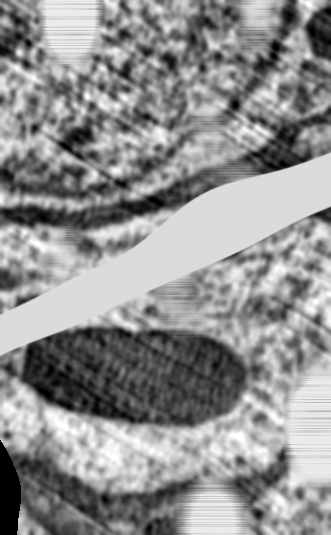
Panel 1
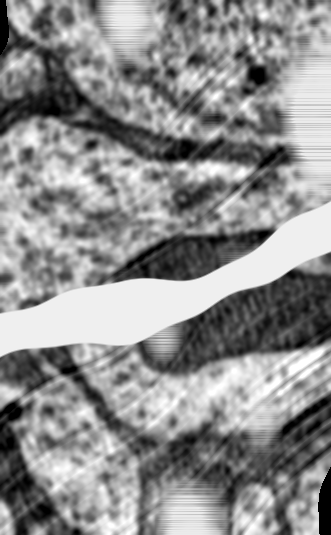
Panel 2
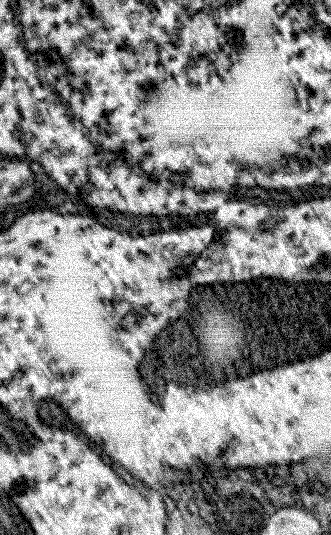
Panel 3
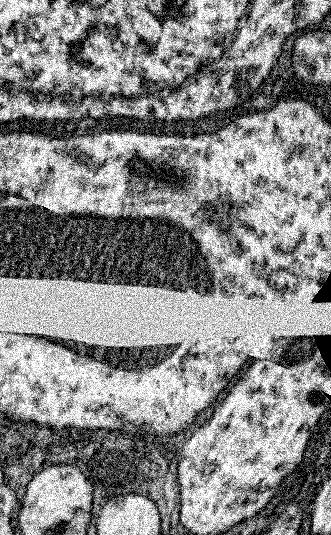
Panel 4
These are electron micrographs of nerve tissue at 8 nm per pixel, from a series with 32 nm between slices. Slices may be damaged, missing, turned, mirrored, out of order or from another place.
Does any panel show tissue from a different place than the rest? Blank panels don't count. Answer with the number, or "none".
none

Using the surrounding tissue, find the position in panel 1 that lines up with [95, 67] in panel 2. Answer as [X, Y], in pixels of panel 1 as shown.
[254, 123]

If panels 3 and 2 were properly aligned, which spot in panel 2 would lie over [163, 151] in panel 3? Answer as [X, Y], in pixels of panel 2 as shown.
[182, 72]

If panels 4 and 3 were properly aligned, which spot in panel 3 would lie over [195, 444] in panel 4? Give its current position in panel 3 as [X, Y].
[134, 503]

